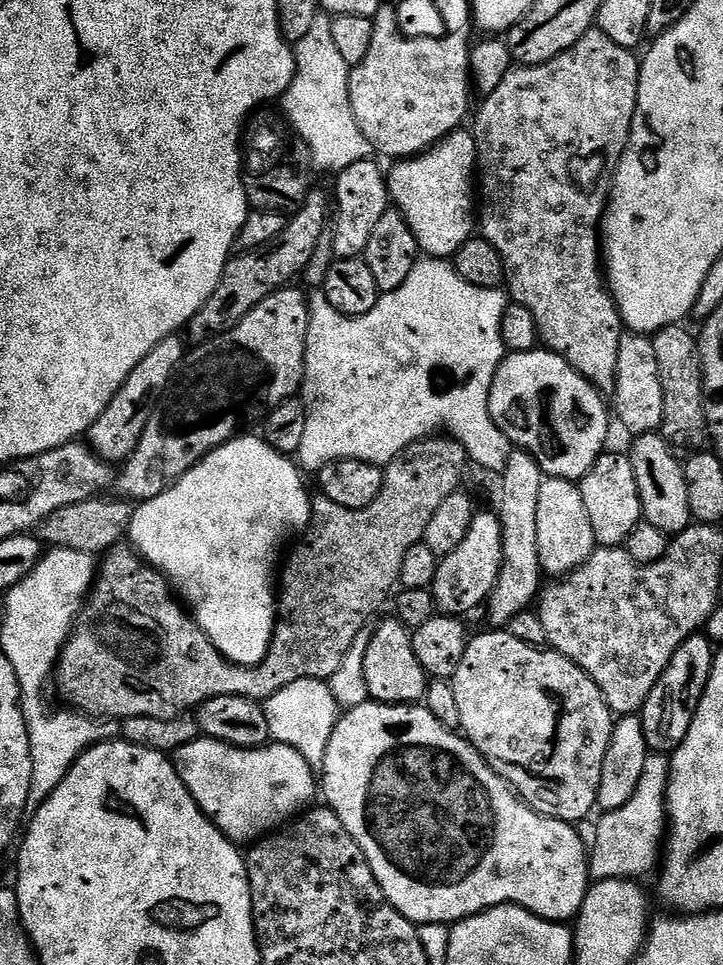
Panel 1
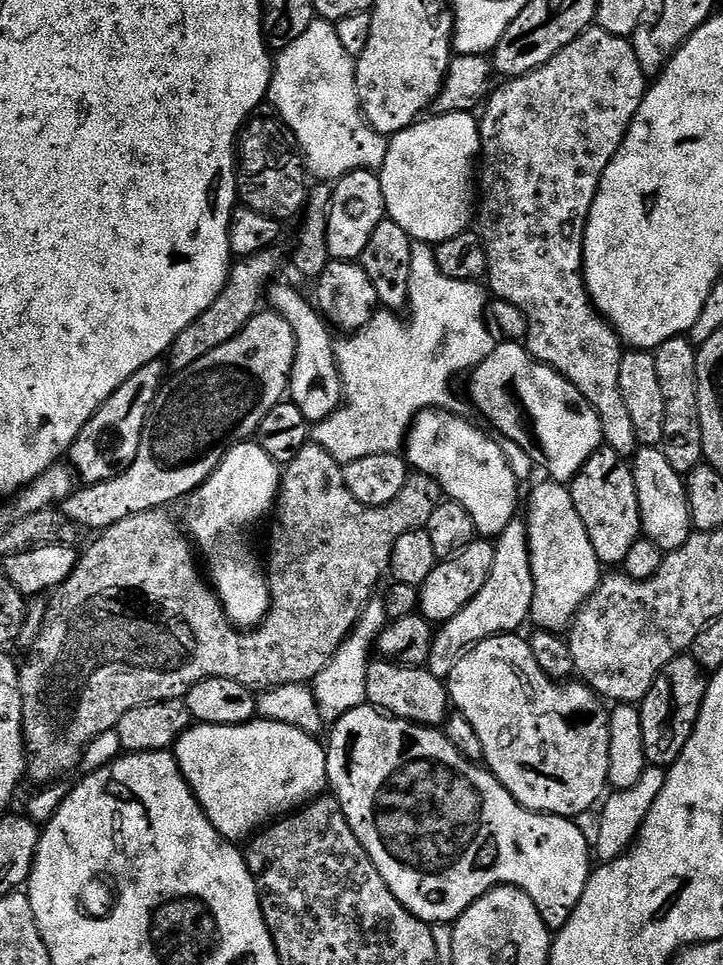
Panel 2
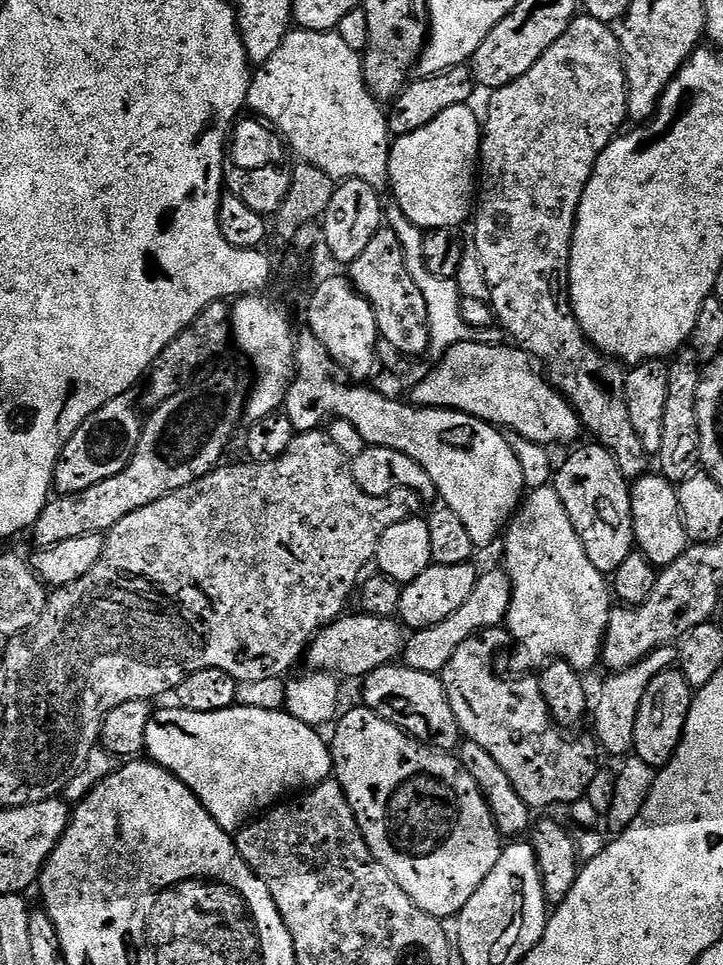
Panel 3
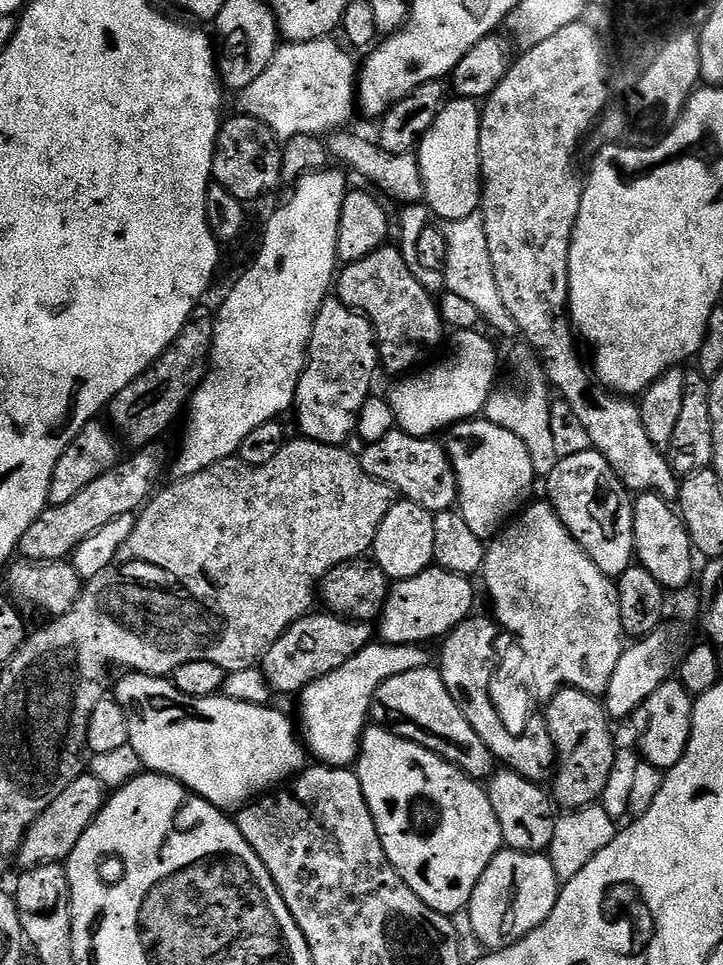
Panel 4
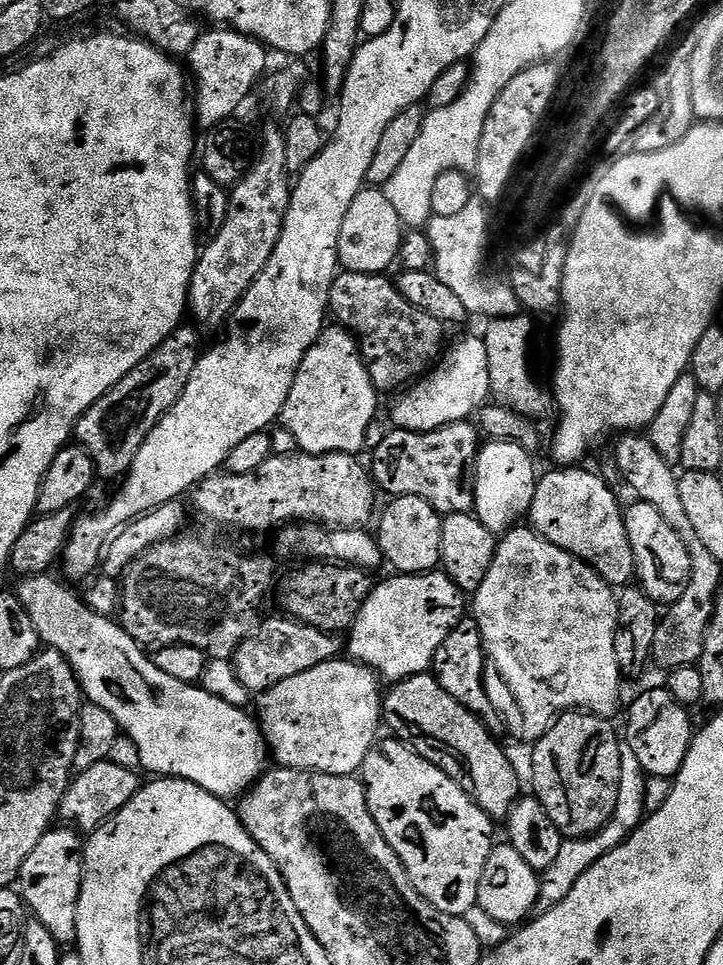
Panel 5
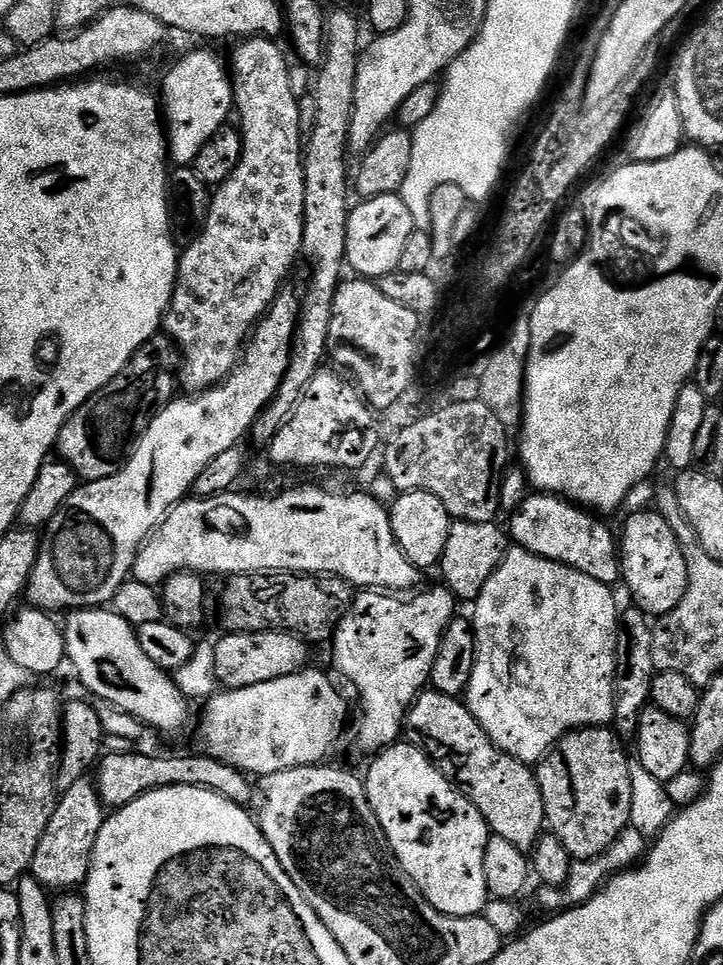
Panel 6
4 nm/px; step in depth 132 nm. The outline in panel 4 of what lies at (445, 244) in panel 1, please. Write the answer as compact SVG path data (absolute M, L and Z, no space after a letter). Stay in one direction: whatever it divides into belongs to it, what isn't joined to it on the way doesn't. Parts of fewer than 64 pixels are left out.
M455 97L447 101L434 122L434 126L420 141L416 157L423 180L424 200L429 211L441 221L464 219L479 209L482 202L480 174L480 113L475 100Z

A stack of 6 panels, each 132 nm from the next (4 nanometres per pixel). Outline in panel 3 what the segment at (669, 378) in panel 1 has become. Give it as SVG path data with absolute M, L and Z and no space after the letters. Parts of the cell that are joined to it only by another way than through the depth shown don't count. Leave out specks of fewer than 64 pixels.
M692 346L671 357L668 364L670 374L670 394L666 398L666 422L662 432L662 450L658 453L659 471L671 484L681 485L694 478L701 471L700 427L698 426L698 386L702 375L702 363L697 349Z

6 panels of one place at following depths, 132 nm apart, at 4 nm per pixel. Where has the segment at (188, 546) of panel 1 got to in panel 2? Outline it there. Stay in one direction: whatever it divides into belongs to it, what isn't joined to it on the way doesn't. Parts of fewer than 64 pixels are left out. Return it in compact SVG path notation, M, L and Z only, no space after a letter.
M237 442L229 448L222 458L218 470L196 489L190 497L192 509L188 512L187 535L191 543L198 549L199 555L204 555L203 563L206 565L206 576L214 589L220 605L224 607L224 613L228 619L241 630L251 630L257 624L264 623L269 608L272 606L272 595L268 589L268 577L262 567L262 560L256 557L252 544L248 541L248 527L256 524L264 515L273 511L277 495L280 491L281 469L255 442Z

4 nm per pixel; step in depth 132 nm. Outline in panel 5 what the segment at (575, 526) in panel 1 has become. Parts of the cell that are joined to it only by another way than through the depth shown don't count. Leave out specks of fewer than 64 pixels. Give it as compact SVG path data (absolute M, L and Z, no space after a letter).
M517 526L499 537L490 574L471 597L470 616L478 622L482 634L488 697L493 707L502 704L504 713L521 716L518 732L522 739L540 740L558 716L574 709L587 710L593 716L615 717L620 708L622 681L618 654L614 654L616 597L612 585L594 569L531 527Z

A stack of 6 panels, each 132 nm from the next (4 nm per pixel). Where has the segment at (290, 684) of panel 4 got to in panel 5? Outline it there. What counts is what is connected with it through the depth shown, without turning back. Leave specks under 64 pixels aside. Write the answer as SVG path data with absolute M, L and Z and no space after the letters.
M265 619L251 636L240 643L236 651L234 663L238 682L242 682L250 694L268 692L278 686L278 682L286 682L286 678L294 678L294 674L306 674L306 670L314 670L314 666L322 666L322 662L330 662L341 655L341 641L339 644L333 633L302 624L299 620L279 619Z

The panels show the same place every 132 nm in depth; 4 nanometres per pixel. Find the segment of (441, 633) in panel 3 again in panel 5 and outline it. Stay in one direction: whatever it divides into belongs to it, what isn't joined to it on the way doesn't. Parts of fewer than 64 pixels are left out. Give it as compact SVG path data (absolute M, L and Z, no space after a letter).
M337 658L330 662L322 662L322 666L314 666L314 670L306 670L306 674L294 674L294 678L286 678L286 682L278 682L278 686L274 686L268 692L263 693L260 704L260 716L258 715L258 723L261 732L264 733L264 742L267 751L276 759L277 765L286 768L298 768L305 772L325 772L326 774L334 774L335 776L356 776L364 767L364 760L370 754L370 750L377 743L378 735L376 731L382 728L382 687L381 681L375 672L364 665L356 663L351 658Z

